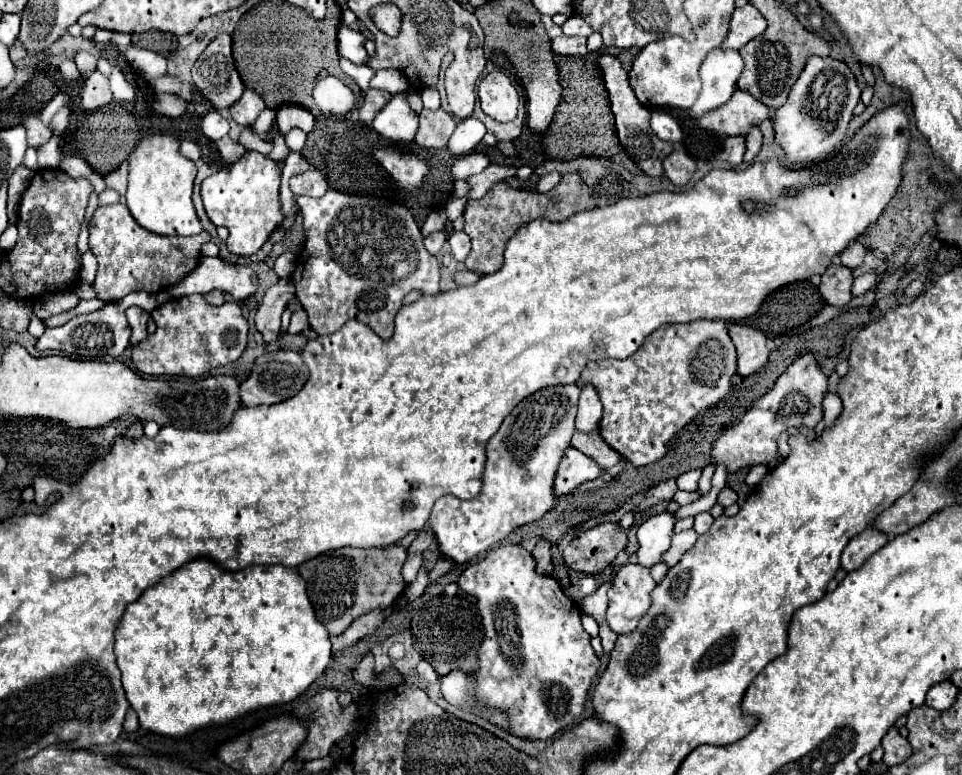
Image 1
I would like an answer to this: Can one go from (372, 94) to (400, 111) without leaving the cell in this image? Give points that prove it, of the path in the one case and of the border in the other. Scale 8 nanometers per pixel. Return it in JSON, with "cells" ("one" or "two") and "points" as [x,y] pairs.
{"cells":"two","points":[[371,125],[379,111],[392,99],[392,96]]}

